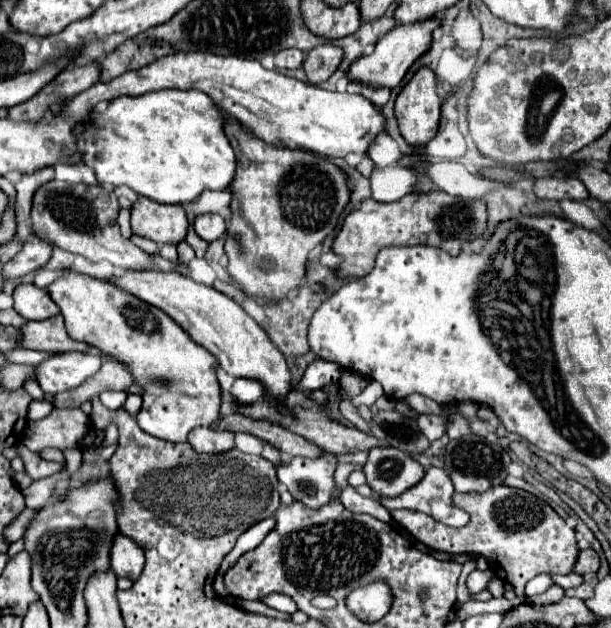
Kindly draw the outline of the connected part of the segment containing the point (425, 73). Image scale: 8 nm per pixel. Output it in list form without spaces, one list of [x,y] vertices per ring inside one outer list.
[[[419,68],[411,82],[399,92],[395,100],[395,116],[399,132],[409,146],[425,146],[431,138],[435,138],[441,120],[441,98],[437,94],[437,78],[429,68]]]

